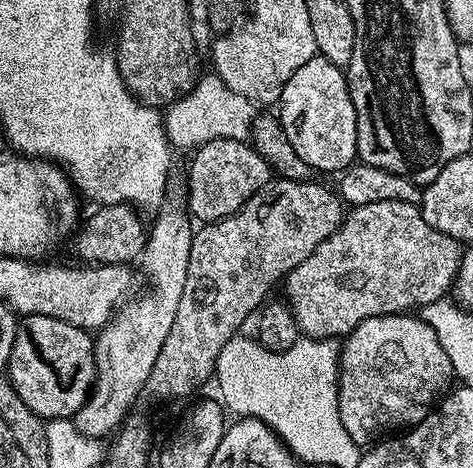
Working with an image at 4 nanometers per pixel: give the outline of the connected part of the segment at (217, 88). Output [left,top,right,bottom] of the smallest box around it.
[163,72,258,151]

